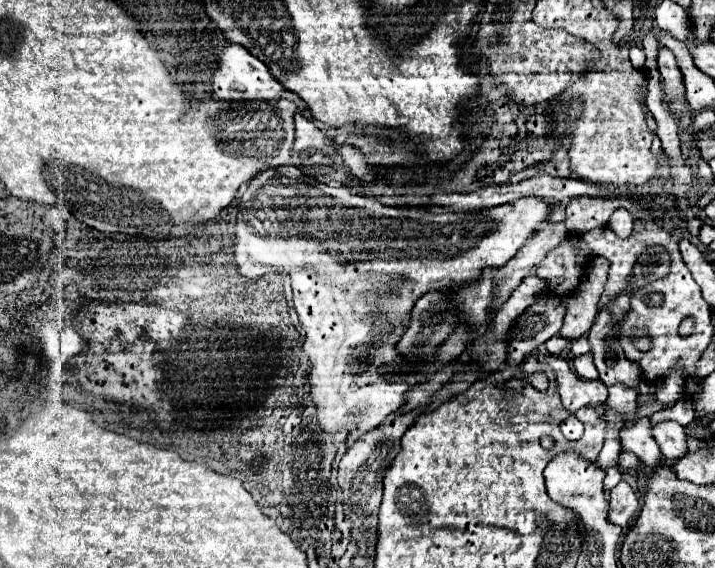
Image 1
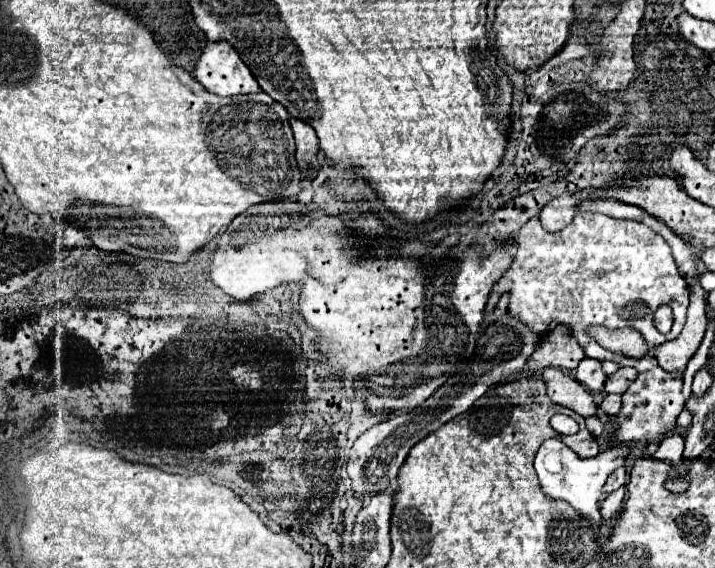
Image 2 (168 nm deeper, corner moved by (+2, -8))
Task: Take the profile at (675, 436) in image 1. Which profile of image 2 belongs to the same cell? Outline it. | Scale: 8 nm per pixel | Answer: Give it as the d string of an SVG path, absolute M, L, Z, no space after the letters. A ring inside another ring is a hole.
M661 367L639 373L637 379L629 385L629 389L621 395L621 409L615 415L617 427L615 427L613 439L603 445L611 447L613 443L623 443L623 441L649 443L649 441L659 441L663 435L671 433L671 429L675 427L677 415L685 409L681 387L683 387L683 373L669 373L669 371L663 371Z

